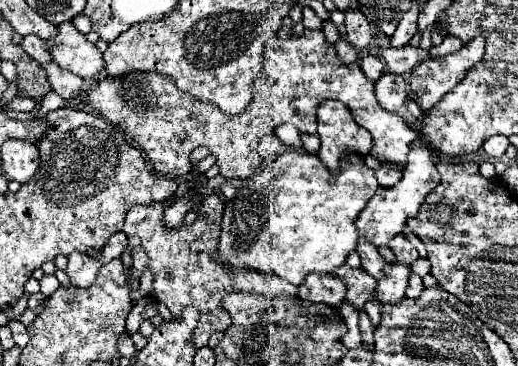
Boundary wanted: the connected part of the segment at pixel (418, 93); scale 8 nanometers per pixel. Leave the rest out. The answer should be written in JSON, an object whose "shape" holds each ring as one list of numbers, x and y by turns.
{"shape":[[477,36,469,44,465,44,459,52,447,54,445,58,437,58,437,60,431,60,431,62,427,60,427,62,421,62,419,66,415,66,411,76,409,76,409,88,411,88,413,98,419,102,419,106,425,112,433,110,433,106,437,106,437,102,465,78,465,72,481,60,483,50,485,50,485,38]]}

